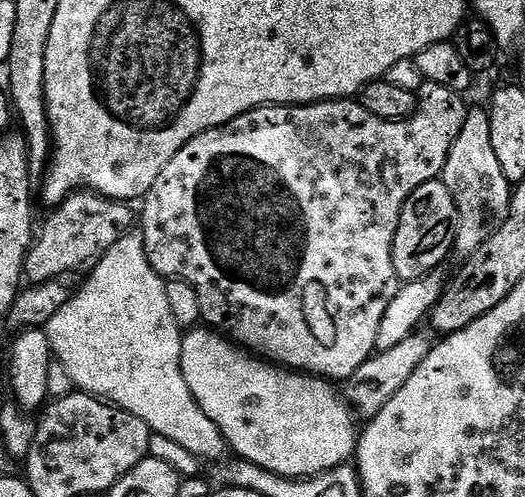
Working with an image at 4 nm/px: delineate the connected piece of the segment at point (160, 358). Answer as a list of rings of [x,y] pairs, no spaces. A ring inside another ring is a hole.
[[[132,231],[120,235],[117,243],[109,247],[107,254],[86,277],[87,282],[74,290],[69,303],[65,303],[65,307],[61,307],[61,311],[57,311],[57,315],[53,315],[45,327],[51,340],[54,360],[61,362],[65,371],[69,371],[76,390],[90,393],[92,397],[109,401],[137,415],[137,419],[151,428],[152,434],[159,436],[160,433],[165,440],[180,445],[185,452],[195,457],[215,461],[229,453],[229,446],[221,431],[213,419],[201,411],[197,399],[189,391],[189,383],[185,383],[181,367],[184,334],[173,319],[173,311],[169,311],[167,281],[153,269],[145,255],[142,232]]]

